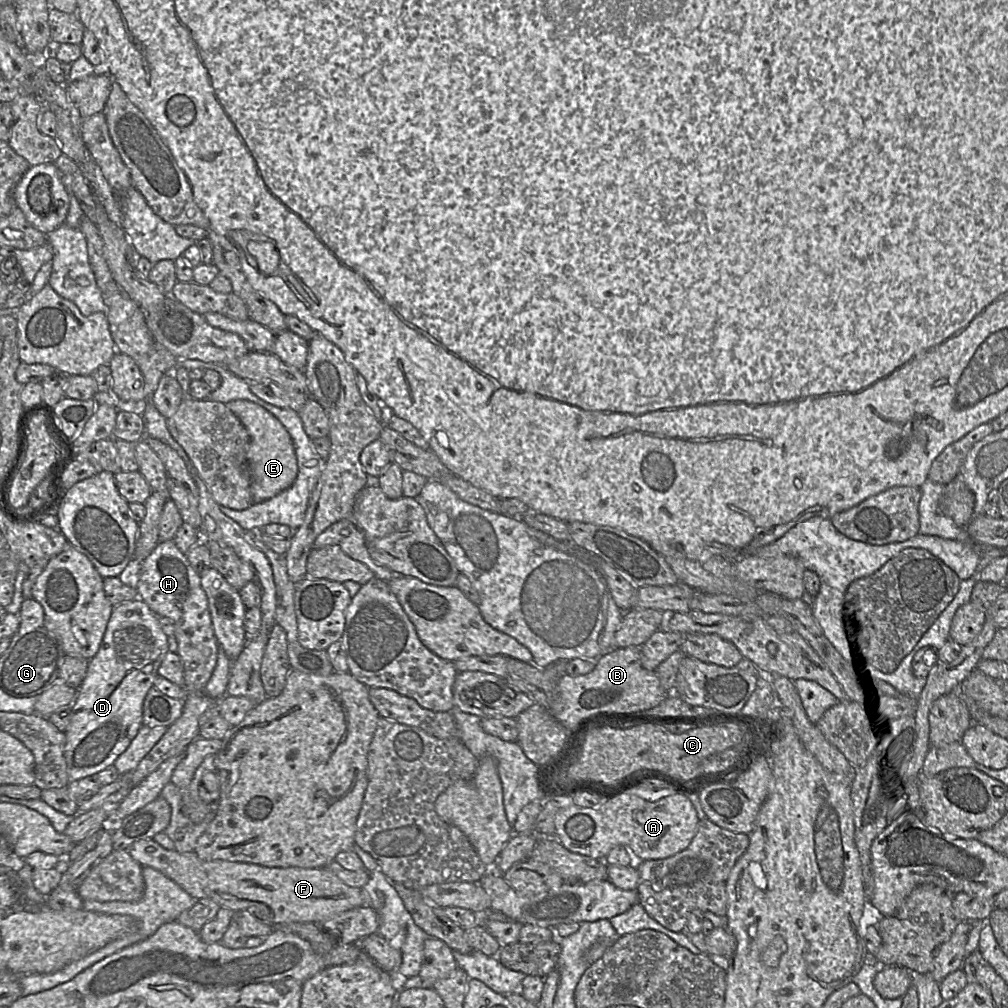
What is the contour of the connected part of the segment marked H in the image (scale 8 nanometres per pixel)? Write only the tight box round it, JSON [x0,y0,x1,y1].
[136,541,220,692]

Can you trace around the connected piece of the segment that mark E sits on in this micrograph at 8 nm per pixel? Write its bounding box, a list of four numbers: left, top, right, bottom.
[225,400,298,504]

